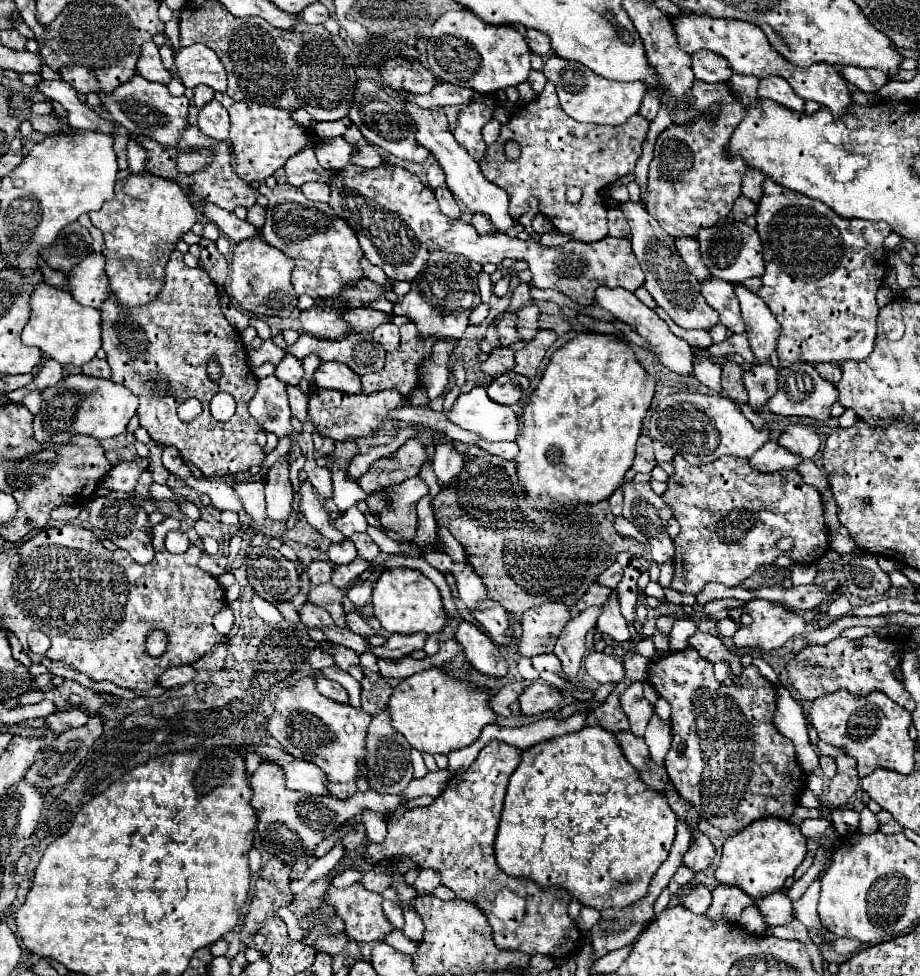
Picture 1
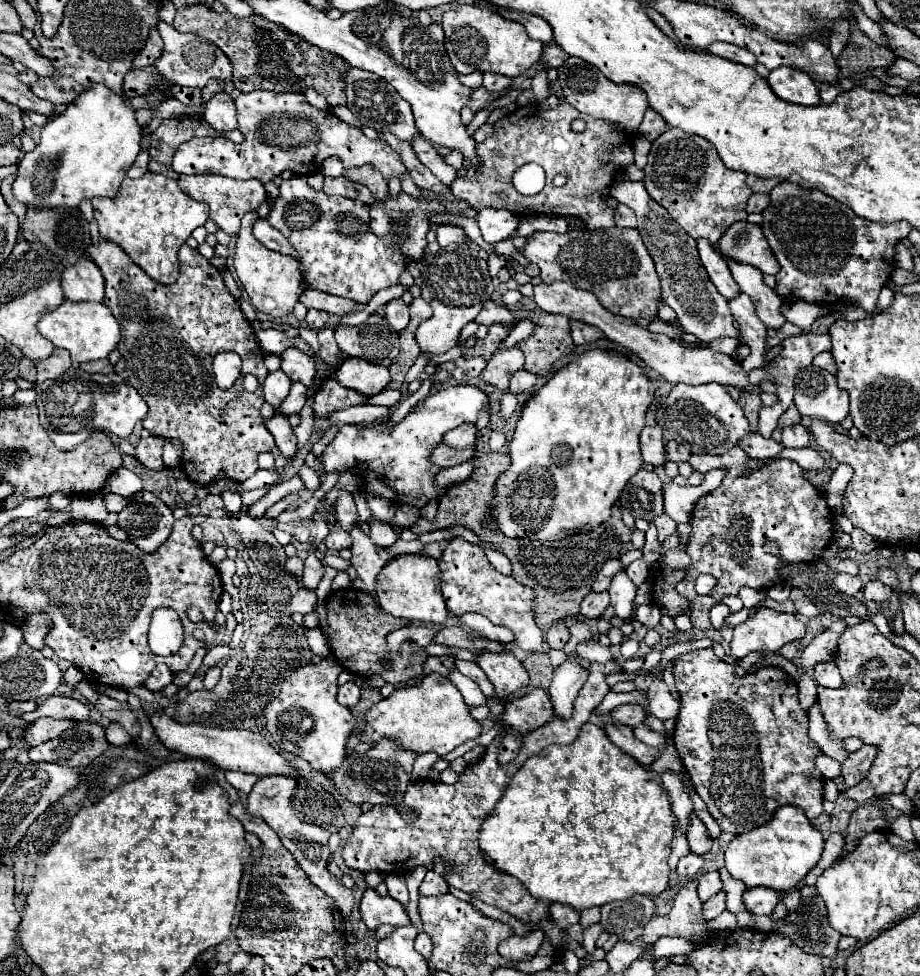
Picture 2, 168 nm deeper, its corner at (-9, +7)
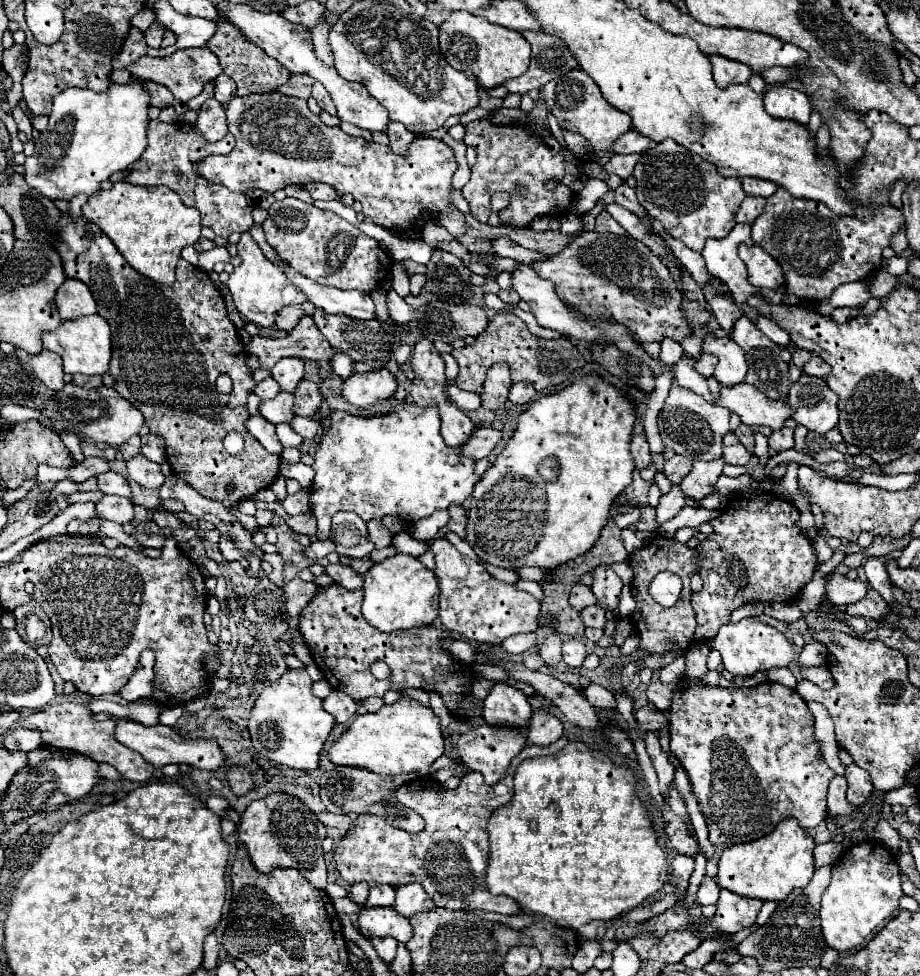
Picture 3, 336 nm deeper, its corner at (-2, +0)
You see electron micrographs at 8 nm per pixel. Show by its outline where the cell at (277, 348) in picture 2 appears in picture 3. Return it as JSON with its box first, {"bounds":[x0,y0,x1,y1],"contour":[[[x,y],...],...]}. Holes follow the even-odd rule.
{"bounds":[330,353,354,379],"contour":[[[336,353],[332,359],[330,359],[330,365],[332,365],[332,369],[342,377],[342,379],[346,379],[346,377],[350,377],[354,371],[352,371],[352,359],[348,357],[348,355],[344,355],[344,353]]]}

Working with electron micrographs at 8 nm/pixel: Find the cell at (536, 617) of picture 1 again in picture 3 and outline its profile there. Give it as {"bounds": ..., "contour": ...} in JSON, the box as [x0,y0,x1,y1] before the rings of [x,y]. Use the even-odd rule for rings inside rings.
{"bounds":[538,633,562,665],"contour":[[[558,633],[548,635],[544,639],[544,643],[538,647],[538,653],[548,665],[554,665],[554,663],[562,661],[562,637]]]}

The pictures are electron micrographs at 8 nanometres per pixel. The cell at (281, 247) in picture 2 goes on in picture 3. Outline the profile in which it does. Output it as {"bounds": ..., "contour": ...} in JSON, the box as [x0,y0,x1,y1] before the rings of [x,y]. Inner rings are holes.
{"bounds":[280,261,374,319],"contour":[[[280,261],[280,269],[284,269],[286,277],[302,291],[306,291],[306,301],[316,305],[318,309],[324,309],[326,313],[342,313],[346,317],[356,319],[372,319],[374,317],[374,303],[370,295],[358,293],[358,291],[340,291],[332,287],[322,287],[318,283],[312,283],[312,279],[306,279],[304,275],[298,275],[298,271]]]}

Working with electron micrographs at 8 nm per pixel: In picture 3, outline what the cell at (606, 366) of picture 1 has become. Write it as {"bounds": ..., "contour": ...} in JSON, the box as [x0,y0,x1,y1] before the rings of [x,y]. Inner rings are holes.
{"bounds":[466,373,634,569],"contour":[[[596,373],[582,375],[572,385],[530,403],[520,415],[514,435],[466,501],[470,511],[466,541],[478,557],[496,567],[514,569],[524,565],[556,567],[586,553],[610,519],[610,503],[632,483],[630,437],[634,421],[634,403]]]}

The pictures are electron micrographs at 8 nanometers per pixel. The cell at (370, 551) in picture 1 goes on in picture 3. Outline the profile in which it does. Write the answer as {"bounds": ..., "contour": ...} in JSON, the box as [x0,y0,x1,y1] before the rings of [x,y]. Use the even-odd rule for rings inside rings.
{"bounds":[368,519,392,549],"contour":[[[378,519],[368,521],[368,535],[370,535],[372,543],[376,545],[376,549],[384,549],[392,543],[392,533]]]}

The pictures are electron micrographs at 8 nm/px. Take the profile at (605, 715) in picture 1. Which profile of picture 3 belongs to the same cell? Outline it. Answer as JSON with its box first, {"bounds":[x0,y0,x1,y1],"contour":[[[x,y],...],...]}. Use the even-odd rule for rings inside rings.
{"bounds":[636,707,668,731],"contour":[[[646,707],[636,711],[636,721],[638,721],[638,727],[646,729],[646,731],[658,731],[660,727],[668,727],[668,721],[664,719],[664,715],[660,711],[654,713]]]}

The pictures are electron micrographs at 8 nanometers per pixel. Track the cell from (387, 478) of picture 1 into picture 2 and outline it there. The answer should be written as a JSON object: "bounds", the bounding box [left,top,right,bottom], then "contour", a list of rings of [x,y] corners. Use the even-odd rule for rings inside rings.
{"bounds":[431,444,477,468],"contour":[[[439,444],[439,448],[435,448],[435,452],[431,454],[431,460],[435,460],[437,466],[447,468],[447,466],[465,464],[465,462],[469,462],[475,454],[477,454],[477,448],[475,448],[475,446],[457,450],[457,448],[451,448],[451,446],[447,446],[447,444]]]}

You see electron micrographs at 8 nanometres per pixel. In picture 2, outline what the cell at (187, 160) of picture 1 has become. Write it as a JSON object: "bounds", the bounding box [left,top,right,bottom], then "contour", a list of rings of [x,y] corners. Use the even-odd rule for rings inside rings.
{"bounds":[173,90,407,182],"contour":[[[255,90],[249,94],[239,94],[235,98],[237,106],[237,120],[239,120],[239,130],[245,136],[243,144],[235,144],[225,137],[195,137],[185,144],[181,144],[173,156],[173,170],[177,174],[219,174],[219,176],[229,176],[235,180],[261,180],[271,182],[273,178],[281,176],[285,170],[291,170],[295,174],[307,176],[313,174],[321,168],[323,160],[337,156],[343,162],[343,174],[347,170],[357,168],[357,166],[373,166],[377,172],[383,174],[383,178],[389,182],[389,178],[403,178],[407,168],[401,162],[401,156],[383,140],[371,140],[367,138],[357,126],[351,126],[343,120],[337,120],[331,112],[327,110],[317,110],[305,100],[305,94],[293,92],[293,94],[275,94],[269,90]]]}

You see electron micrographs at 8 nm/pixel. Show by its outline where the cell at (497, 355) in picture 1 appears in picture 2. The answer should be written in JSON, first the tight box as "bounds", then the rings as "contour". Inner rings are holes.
{"bounds":[481,348,523,390],"contour":[[[509,348],[509,350],[499,350],[485,366],[481,372],[481,380],[499,388],[507,390],[509,378],[523,368],[523,352],[519,348]]]}

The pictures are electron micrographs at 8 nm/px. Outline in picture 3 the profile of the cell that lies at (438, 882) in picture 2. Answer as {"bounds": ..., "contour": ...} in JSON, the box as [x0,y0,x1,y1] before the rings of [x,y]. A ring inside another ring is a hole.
{"bounds":[394,883,436,917],"contour":[[[410,883],[410,885],[400,885],[396,889],[396,903],[394,909],[404,915],[404,917],[412,917],[420,911],[432,911],[436,905],[428,899],[424,887],[420,887],[420,883]]]}

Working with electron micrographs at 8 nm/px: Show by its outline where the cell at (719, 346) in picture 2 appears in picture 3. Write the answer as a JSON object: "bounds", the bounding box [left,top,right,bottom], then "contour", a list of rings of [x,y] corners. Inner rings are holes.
{"bounds":[696,353,718,377],"contour":[[[702,353],[702,355],[698,357],[698,361],[696,361],[696,371],[698,371],[698,373],[702,373],[702,375],[708,375],[708,377],[710,377],[710,375],[714,373],[716,363],[718,363],[718,359],[716,359],[714,355]]]}

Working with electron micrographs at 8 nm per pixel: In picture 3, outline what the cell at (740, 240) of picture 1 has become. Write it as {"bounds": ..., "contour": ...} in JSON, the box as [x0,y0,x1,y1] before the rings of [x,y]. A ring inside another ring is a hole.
{"bounds":[738,245,784,289],"contour":[[[740,245],[738,247],[740,259],[748,267],[748,281],[754,287],[768,287],[768,289],[780,289],[784,283],[780,265],[758,245]]]}

